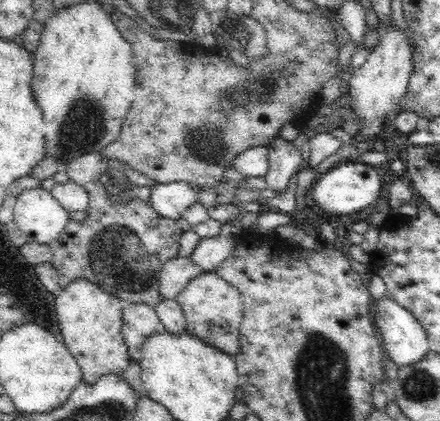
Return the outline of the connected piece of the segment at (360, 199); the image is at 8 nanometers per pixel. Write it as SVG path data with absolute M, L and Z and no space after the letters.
M340 162L338 168L330 168L325 174L321 174L312 183L308 190L308 204L318 206L322 212L330 216L343 216L363 210L378 198L381 190L381 181L373 166L368 164L343 164Z

